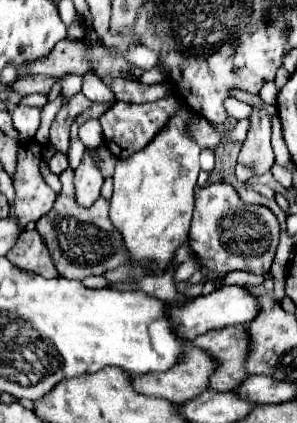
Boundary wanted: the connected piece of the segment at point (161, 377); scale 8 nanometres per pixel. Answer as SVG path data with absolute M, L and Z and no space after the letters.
M188 346L188 354L172 370L134 376L134 388L140 394L184 404L208 390L212 370L216 370L216 360L204 350Z

